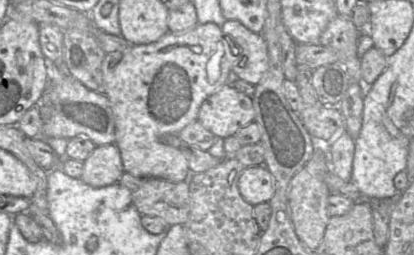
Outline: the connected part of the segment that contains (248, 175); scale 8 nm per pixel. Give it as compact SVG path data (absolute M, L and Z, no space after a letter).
M264 165L252 166L240 174L238 189L243 199L255 206L270 201L275 192L275 182Z

